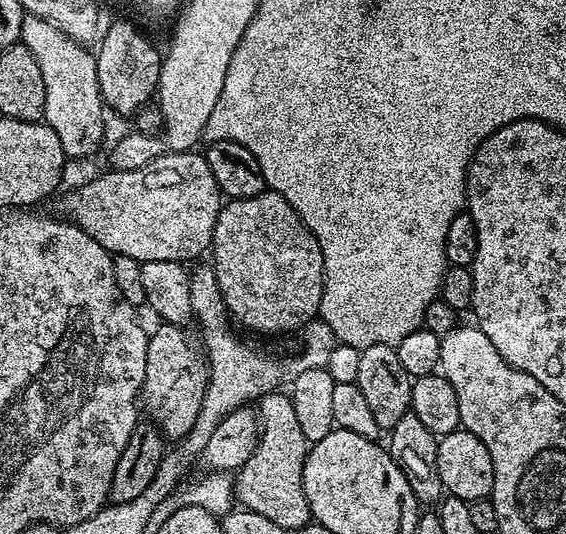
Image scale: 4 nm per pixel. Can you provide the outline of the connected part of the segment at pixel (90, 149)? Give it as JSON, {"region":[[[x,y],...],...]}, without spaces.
{"region":[[[24,16],[20,37],[21,43],[34,54],[41,67],[43,85],[46,86],[43,121],[57,134],[67,159],[92,155],[104,136],[105,112],[98,86],[95,55],[85,45],[70,39],[40,16]]]}

